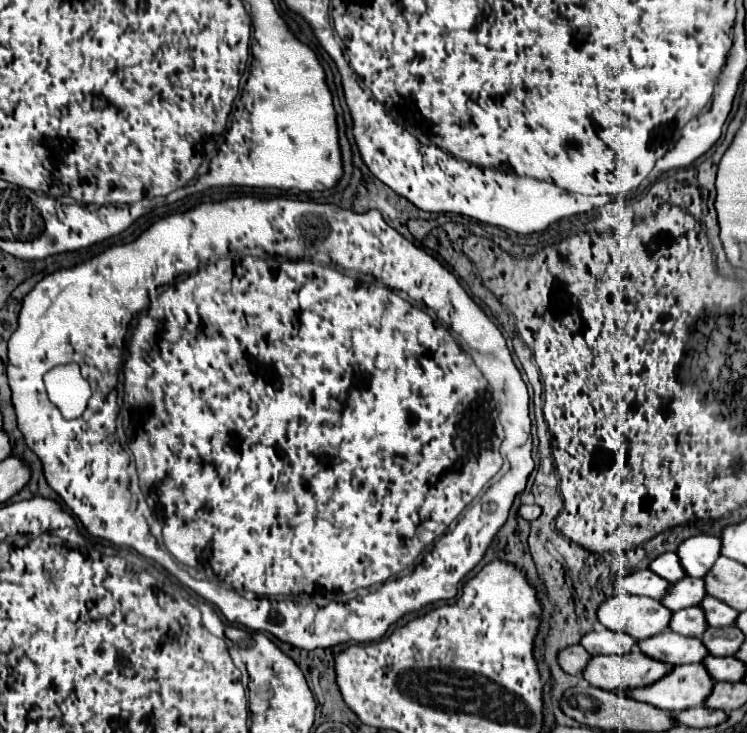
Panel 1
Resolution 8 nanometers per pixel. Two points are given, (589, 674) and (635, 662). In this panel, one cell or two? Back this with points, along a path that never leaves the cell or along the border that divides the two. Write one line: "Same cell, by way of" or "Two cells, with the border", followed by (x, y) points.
Same cell, by way of (604, 659)

